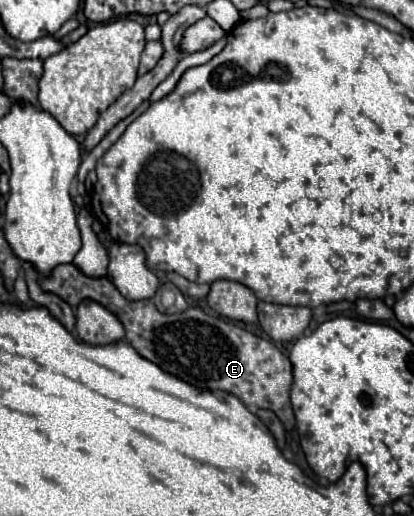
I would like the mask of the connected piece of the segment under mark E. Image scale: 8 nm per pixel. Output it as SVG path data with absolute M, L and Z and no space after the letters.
M60 264L48 276L40 276L40 286L62 296L74 308L84 298L100 302L124 324L126 342L130 342L140 356L160 364L162 370L184 378L200 390L224 390L238 396L248 406L256 404L258 408L270 408L278 414L286 430L294 428L294 414L290 406L292 366L272 342L258 338L236 324L208 316L200 308L188 308L178 314L162 314L156 310L152 300L130 302L118 294L108 276L90 278L74 264Z

